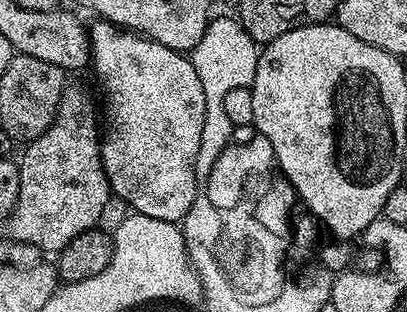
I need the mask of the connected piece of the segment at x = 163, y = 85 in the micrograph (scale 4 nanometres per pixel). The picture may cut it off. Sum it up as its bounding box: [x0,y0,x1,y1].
[89,21,205,224]

